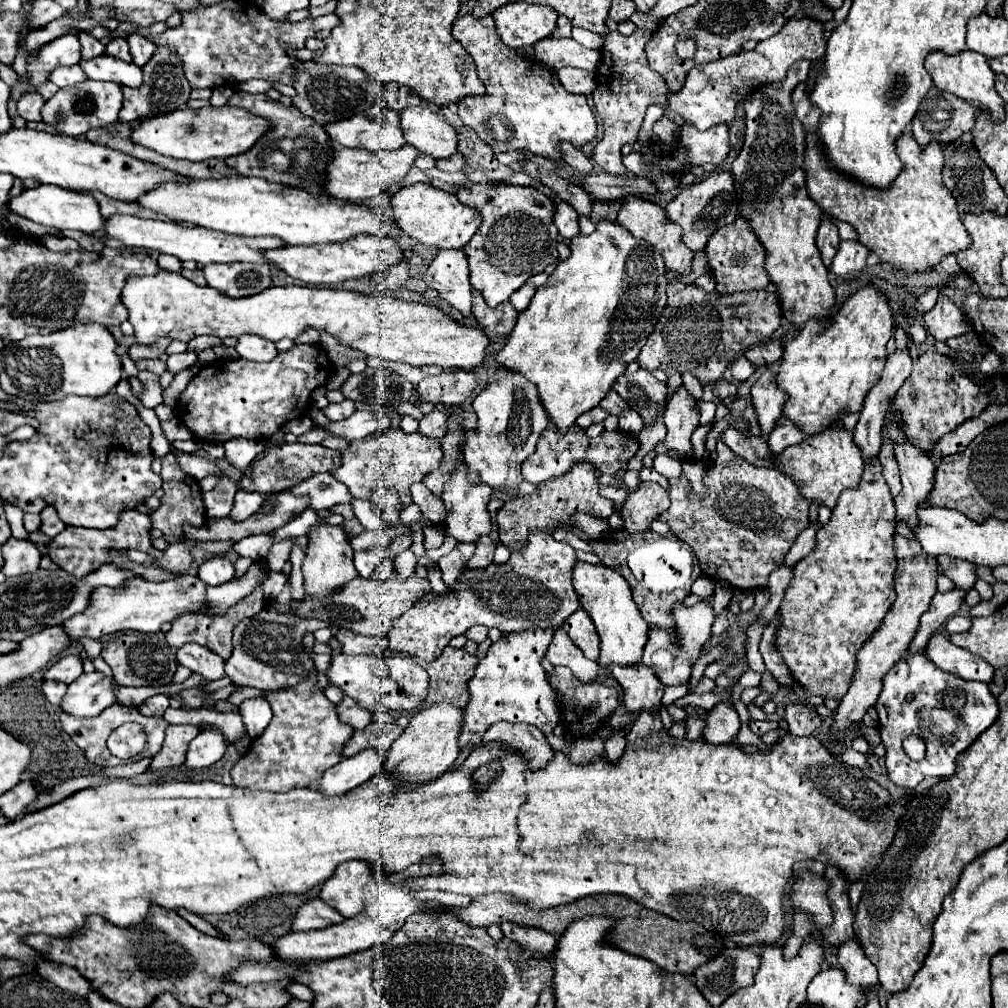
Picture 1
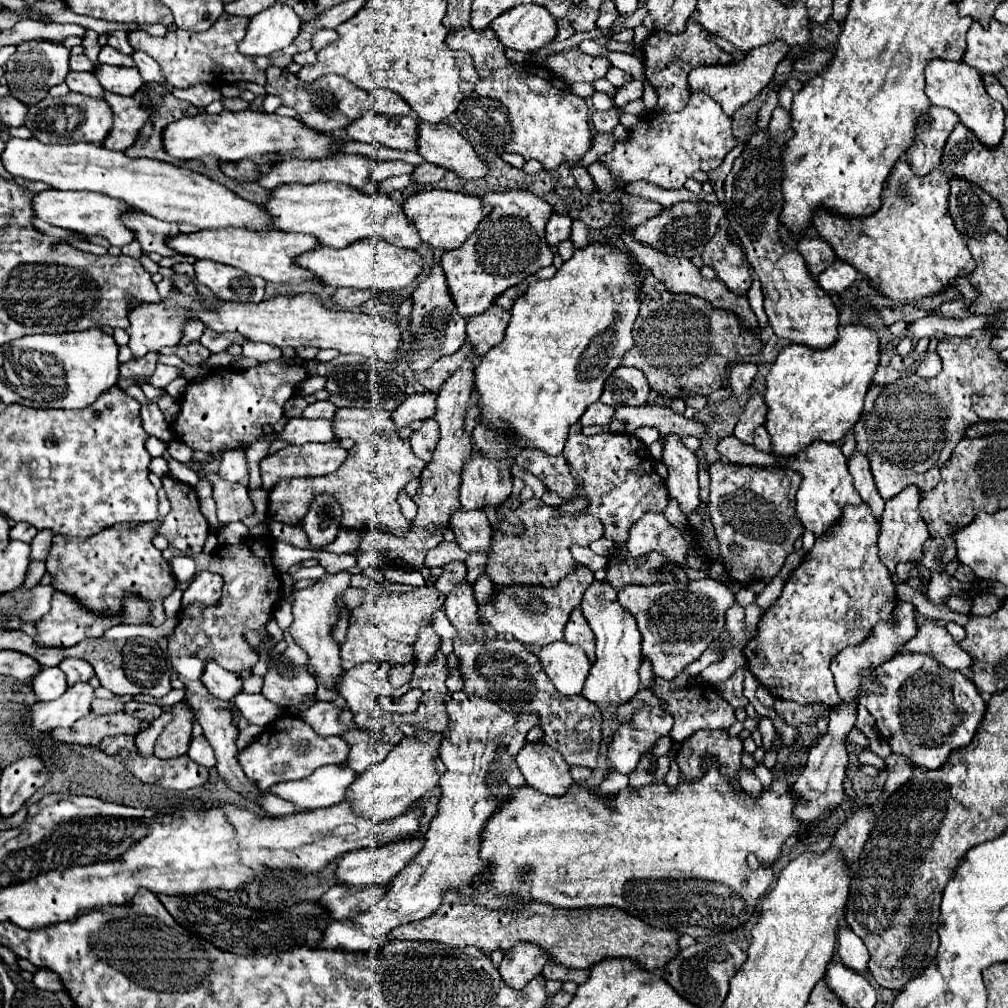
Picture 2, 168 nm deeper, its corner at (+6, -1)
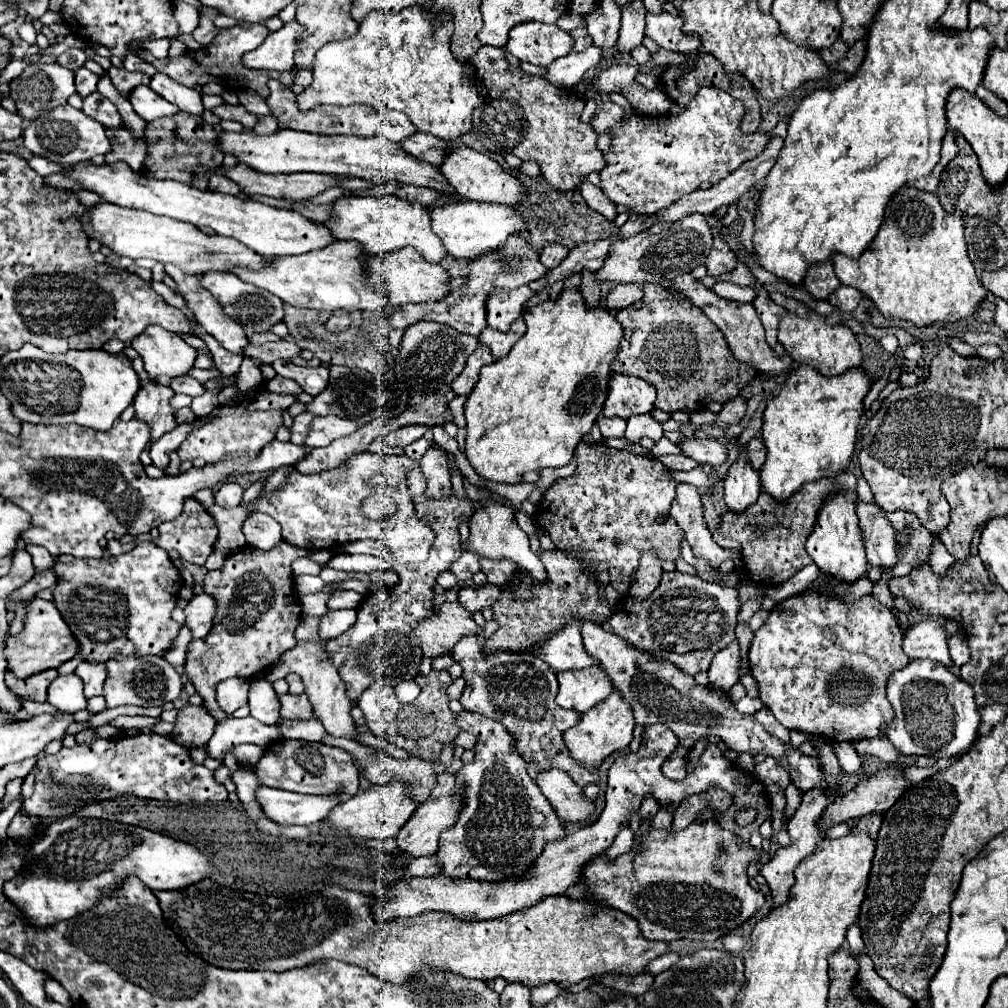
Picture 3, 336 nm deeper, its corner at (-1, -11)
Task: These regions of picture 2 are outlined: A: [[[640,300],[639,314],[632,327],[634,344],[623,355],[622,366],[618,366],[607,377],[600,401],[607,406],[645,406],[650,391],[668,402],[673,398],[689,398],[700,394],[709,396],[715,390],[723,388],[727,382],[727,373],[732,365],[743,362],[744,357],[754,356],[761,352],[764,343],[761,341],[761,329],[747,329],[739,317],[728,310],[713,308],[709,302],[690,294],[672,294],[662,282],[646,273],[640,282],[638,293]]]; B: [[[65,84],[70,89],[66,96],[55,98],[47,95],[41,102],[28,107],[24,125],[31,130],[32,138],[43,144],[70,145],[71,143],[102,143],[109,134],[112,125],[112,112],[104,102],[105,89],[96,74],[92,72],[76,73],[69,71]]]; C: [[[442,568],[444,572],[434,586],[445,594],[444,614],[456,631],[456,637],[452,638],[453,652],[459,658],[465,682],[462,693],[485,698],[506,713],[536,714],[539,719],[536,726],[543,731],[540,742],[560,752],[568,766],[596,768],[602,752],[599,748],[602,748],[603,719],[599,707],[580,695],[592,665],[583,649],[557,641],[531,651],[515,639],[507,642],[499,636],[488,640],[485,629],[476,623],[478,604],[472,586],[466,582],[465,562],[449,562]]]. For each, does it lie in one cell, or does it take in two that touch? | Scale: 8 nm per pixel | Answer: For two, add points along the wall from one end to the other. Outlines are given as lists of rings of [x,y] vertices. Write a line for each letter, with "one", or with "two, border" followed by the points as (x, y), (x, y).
A: two, border (622, 366), (634, 366), (637, 368), (646, 379), (650, 390)
B: two, border (70, 91), (82, 93), (96, 100), (103, 101)
C: two, border (535, 650), (535, 655), (543, 671), (554, 687), (563, 695), (579, 695)

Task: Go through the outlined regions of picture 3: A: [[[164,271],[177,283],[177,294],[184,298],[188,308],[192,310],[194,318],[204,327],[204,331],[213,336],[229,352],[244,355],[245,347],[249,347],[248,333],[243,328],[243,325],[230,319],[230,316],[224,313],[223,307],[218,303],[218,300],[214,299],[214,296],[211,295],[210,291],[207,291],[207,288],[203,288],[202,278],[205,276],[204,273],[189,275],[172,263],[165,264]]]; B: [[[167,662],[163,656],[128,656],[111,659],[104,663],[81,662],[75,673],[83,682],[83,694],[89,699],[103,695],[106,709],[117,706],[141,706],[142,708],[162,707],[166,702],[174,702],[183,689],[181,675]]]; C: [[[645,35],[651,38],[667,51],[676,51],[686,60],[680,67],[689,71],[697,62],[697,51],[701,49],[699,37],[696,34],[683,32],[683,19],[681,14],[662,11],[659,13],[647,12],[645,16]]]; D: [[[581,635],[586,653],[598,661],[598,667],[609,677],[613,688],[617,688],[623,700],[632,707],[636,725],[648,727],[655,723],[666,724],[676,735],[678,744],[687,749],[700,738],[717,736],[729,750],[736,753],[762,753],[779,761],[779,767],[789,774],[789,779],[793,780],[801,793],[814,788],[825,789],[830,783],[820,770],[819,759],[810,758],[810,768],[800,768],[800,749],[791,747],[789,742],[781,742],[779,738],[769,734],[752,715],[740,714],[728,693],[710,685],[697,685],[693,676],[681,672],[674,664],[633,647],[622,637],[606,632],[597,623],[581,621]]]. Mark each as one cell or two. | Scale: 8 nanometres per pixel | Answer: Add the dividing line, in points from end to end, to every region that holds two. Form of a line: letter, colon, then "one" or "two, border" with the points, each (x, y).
A: one
B: two, border (103, 663), (106, 670), (106, 677), (103, 680), (103, 694)
C: one
D: one

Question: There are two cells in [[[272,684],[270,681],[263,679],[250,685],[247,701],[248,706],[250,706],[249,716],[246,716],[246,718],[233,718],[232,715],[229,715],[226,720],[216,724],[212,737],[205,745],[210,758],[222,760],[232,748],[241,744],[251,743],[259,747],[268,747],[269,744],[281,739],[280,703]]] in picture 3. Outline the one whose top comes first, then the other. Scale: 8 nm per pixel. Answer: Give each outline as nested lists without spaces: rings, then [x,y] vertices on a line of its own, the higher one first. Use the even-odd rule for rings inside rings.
[[[266,679],[254,682],[250,685],[248,694],[250,716],[265,725],[275,725],[281,721],[280,703],[272,684]]]
[[[229,715],[226,720],[216,724],[213,735],[205,747],[210,758],[222,760],[225,754],[238,745],[251,743],[259,747],[268,747],[279,739],[280,723],[265,725],[250,715],[246,718],[233,718]]]

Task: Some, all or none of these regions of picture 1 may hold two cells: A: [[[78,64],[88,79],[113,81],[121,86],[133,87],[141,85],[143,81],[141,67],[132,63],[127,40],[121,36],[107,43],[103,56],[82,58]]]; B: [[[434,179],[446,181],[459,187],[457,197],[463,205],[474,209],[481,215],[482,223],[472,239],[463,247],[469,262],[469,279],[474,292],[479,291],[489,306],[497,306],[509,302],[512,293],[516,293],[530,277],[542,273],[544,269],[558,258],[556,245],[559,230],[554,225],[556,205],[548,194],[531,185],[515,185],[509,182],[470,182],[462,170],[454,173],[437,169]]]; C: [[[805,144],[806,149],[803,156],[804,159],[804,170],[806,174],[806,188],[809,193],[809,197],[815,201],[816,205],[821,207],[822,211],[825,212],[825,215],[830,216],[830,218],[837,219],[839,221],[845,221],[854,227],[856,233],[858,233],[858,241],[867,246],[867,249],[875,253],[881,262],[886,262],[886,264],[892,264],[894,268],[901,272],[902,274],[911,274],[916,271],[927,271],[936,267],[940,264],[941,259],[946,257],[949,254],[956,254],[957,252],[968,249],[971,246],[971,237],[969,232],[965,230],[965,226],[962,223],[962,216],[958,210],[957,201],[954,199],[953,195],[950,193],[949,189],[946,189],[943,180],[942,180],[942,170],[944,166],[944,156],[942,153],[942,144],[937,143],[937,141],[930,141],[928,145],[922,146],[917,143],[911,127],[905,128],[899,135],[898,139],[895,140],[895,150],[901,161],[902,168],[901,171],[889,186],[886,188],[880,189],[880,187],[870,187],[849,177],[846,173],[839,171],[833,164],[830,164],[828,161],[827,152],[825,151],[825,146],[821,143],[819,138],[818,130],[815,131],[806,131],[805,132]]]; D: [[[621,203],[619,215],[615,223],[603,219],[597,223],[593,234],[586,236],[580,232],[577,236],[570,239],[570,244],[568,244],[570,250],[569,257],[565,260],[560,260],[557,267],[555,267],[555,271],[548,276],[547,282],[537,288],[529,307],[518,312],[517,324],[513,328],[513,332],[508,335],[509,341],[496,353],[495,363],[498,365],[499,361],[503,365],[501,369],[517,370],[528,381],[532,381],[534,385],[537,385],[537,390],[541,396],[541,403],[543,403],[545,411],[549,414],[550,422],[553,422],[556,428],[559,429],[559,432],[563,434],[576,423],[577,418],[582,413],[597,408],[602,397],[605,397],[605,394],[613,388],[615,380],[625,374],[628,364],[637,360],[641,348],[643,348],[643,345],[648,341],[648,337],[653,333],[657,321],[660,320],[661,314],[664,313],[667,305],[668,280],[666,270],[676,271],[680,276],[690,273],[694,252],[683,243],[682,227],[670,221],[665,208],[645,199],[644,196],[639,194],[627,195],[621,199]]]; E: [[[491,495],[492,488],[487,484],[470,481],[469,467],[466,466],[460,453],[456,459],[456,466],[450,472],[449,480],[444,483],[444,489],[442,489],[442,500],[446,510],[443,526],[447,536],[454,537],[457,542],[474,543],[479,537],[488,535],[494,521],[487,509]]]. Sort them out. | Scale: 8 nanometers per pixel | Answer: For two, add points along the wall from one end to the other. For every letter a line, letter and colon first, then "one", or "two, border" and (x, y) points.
A: two, border (105, 54), (118, 58), (131, 62)
B: one
C: one
D: two, border (615, 222), (621, 224), (634, 236), (643, 238), (650, 243), (660, 253), (666, 269)
E: one

